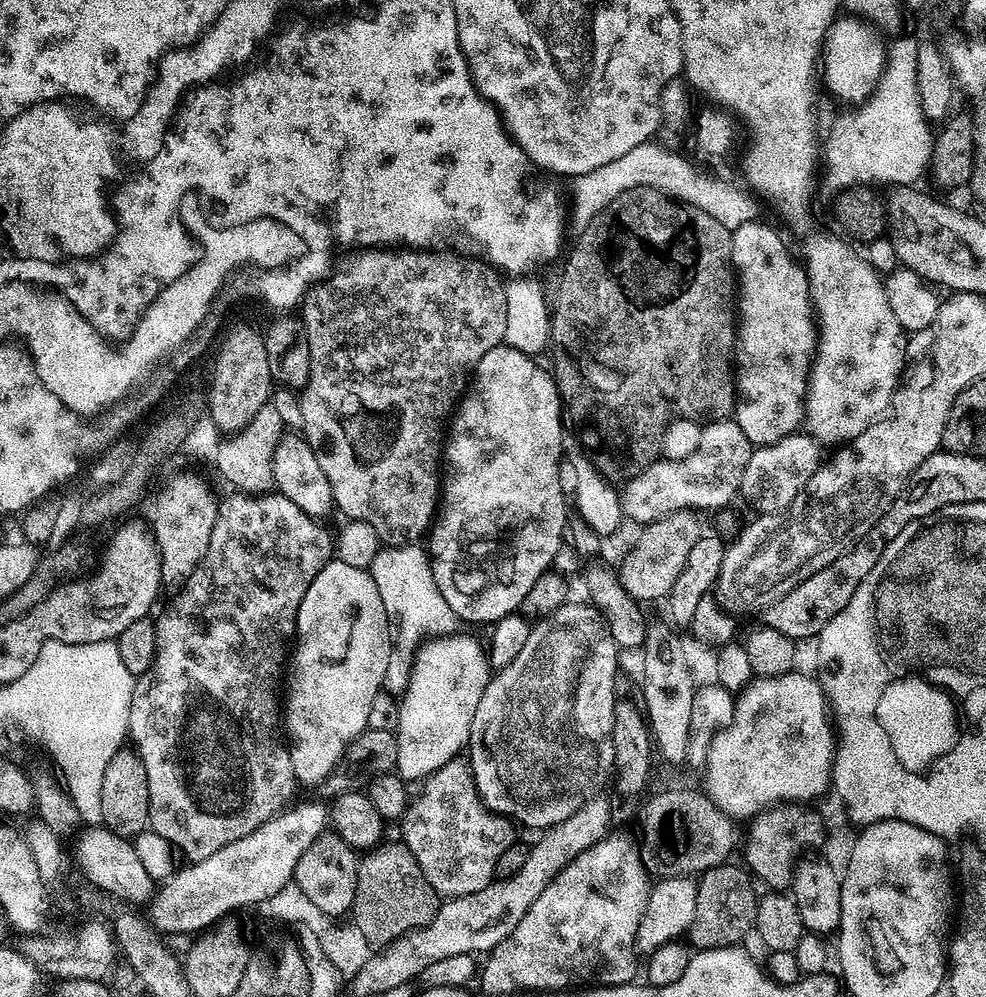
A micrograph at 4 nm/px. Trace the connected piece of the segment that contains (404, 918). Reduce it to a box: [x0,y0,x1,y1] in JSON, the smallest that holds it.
[350,842,439,947]

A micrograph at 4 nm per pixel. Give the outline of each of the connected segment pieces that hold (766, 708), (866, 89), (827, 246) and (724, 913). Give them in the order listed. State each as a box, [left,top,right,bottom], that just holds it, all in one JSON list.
[[703,671,837,821],[822,18,886,102],[802,232,906,446],[686,863,758,949]]

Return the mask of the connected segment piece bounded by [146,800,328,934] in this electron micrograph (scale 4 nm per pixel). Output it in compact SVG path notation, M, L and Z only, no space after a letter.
M304 800L301 804L294 804L283 809L284 828L259 828L246 834L246 838L238 838L238 842L230 842L230 846L222 846L222 850L210 854L210 858L189 863L189 868L176 868L161 888L159 885L147 905L146 916L152 927L161 934L200 934L217 920L233 913L230 911L234 908L246 904L257 906L263 899L268 899L292 882L296 874L292 836L313 840L326 830L328 824L328 809L323 803L320 805L312 800Z

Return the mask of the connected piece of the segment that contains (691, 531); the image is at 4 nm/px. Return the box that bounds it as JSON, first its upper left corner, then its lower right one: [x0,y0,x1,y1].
[618,509,704,602]

